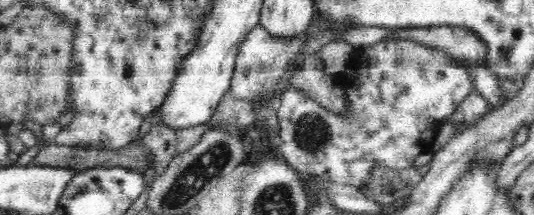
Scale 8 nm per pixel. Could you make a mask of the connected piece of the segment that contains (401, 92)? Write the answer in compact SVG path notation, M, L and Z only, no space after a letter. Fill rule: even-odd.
M390 38L379 41L374 45L368 45L368 47L359 47L354 51L354 56L350 59L350 68L346 73L337 78L337 83L342 86L345 91L349 112L347 114L336 114L326 106L316 103L307 92L296 88L282 88L276 97L277 104L277 116L280 125L280 145L279 152L283 155L292 167L303 170L306 174L312 175L324 175L332 182L350 185L352 187L360 188L362 183L366 183L370 178L372 169L374 167L385 167L386 169L398 170L406 169L413 166L414 159L422 153L428 153L432 150L434 145L434 139L436 139L437 132L439 131L444 119L448 119L465 97L468 97L474 88L474 75L471 75L470 69L460 67L454 61L452 57L444 54L442 51L434 51L430 47L417 46L416 42L408 41L406 38L404 41L396 41L396 38Z

